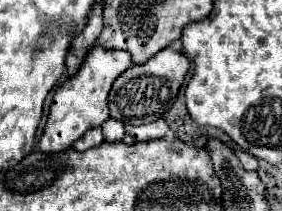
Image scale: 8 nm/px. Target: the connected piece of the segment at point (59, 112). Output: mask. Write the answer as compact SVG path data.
M98 43L90 49L90 55L86 57L86 63L82 63L78 75L68 79L54 95L54 101L50 105L50 115L46 119L46 127L42 131L42 137L38 141L38 149L42 153L60 153L70 149L76 139L80 139L88 129L100 127L104 121L110 119L108 109L108 93L112 83L122 75L126 69L130 69L130 55L126 51L106 51Z

